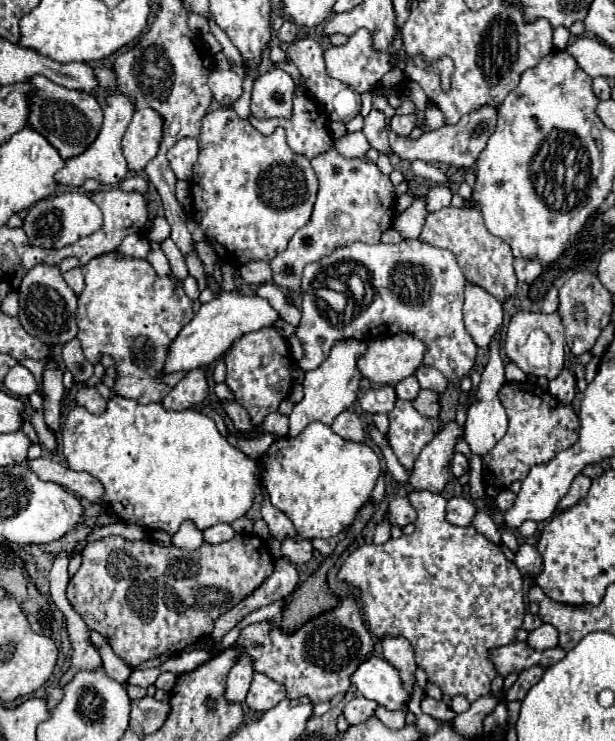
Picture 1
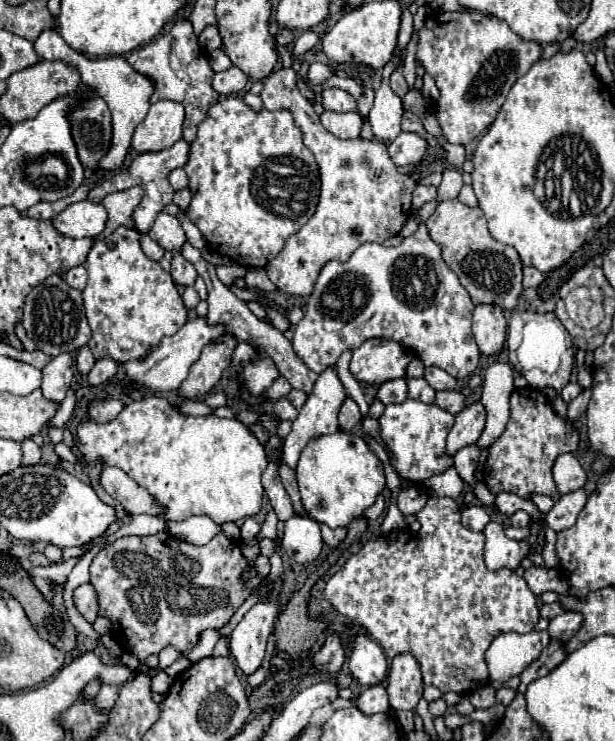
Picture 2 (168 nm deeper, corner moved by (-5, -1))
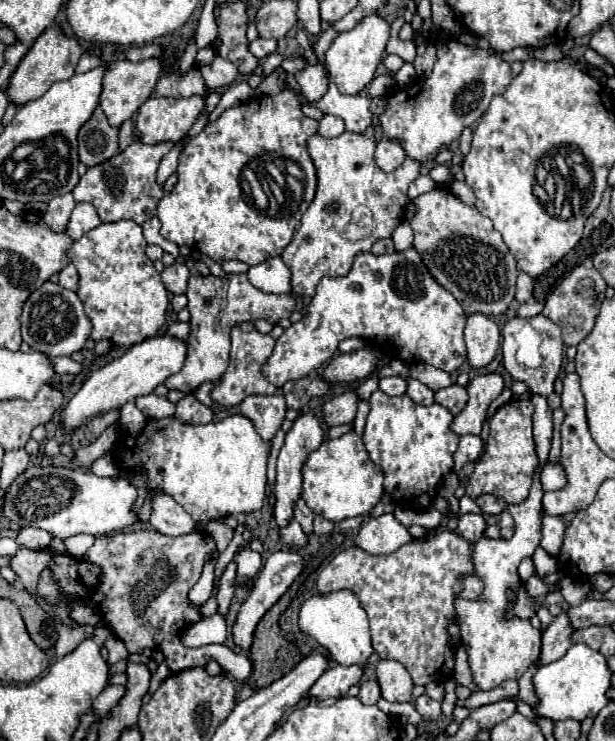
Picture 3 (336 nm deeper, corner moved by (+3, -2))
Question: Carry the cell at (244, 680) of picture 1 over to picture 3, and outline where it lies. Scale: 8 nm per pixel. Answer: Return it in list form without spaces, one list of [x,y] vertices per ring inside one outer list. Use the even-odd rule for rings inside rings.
[[[289,548],[289,550],[279,550],[279,552],[273,552],[263,568],[259,570],[257,578],[255,578],[255,586],[251,588],[249,592],[249,598],[243,602],[239,614],[237,614],[237,622],[233,626],[233,636],[235,636],[235,644],[241,646],[243,650],[249,650],[251,642],[253,642],[253,632],[255,632],[255,626],[257,622],[263,618],[263,614],[285,594],[285,590],[293,584],[293,580],[299,576],[299,572],[303,570],[303,556],[299,552],[299,548]]]

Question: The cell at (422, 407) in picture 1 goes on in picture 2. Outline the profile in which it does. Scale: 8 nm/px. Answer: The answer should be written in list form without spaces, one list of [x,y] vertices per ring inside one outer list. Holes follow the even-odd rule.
[[[437,391],[435,395],[435,405],[449,411],[451,415],[459,413],[463,409],[463,403],[465,403],[465,397],[457,391]]]

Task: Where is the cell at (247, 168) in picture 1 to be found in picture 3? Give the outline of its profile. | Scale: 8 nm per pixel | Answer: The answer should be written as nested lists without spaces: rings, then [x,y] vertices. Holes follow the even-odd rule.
[[[283,90],[275,96],[259,96],[237,108],[225,110],[181,150],[177,166],[179,180],[157,206],[161,236],[177,246],[199,250],[215,262],[241,260],[249,266],[257,266],[269,256],[279,256],[281,250],[291,242],[303,212],[315,196],[317,174],[307,152],[307,142],[317,128],[319,122],[301,112],[301,104],[291,90]],[[277,158],[283,160],[279,178],[273,176],[265,166],[267,162],[277,162]]]

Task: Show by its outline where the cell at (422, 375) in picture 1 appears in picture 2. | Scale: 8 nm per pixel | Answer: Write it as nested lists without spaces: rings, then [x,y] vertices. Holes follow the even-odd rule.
[[[425,367],[425,381],[435,389],[435,391],[451,391],[455,389],[455,379],[445,373],[439,367]]]

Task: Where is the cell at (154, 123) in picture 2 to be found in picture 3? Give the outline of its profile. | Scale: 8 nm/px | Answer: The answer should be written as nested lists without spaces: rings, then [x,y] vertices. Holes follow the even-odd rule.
[[[151,96],[137,112],[135,128],[143,144],[179,142],[205,110],[205,96],[155,98]]]

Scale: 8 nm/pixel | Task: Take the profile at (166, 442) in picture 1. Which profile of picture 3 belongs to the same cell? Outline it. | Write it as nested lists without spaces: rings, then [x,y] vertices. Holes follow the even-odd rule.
[[[243,414],[227,416],[221,422],[209,422],[203,426],[183,424],[175,418],[163,420],[149,420],[143,432],[137,438],[125,436],[125,444],[117,444],[115,462],[121,468],[139,470],[145,468],[149,474],[149,488],[163,488],[169,496],[177,500],[197,522],[207,524],[209,520],[223,518],[229,514],[241,512],[255,512],[261,510],[265,502],[265,484],[267,484],[267,456],[271,450],[271,442],[263,440],[249,418]]]

